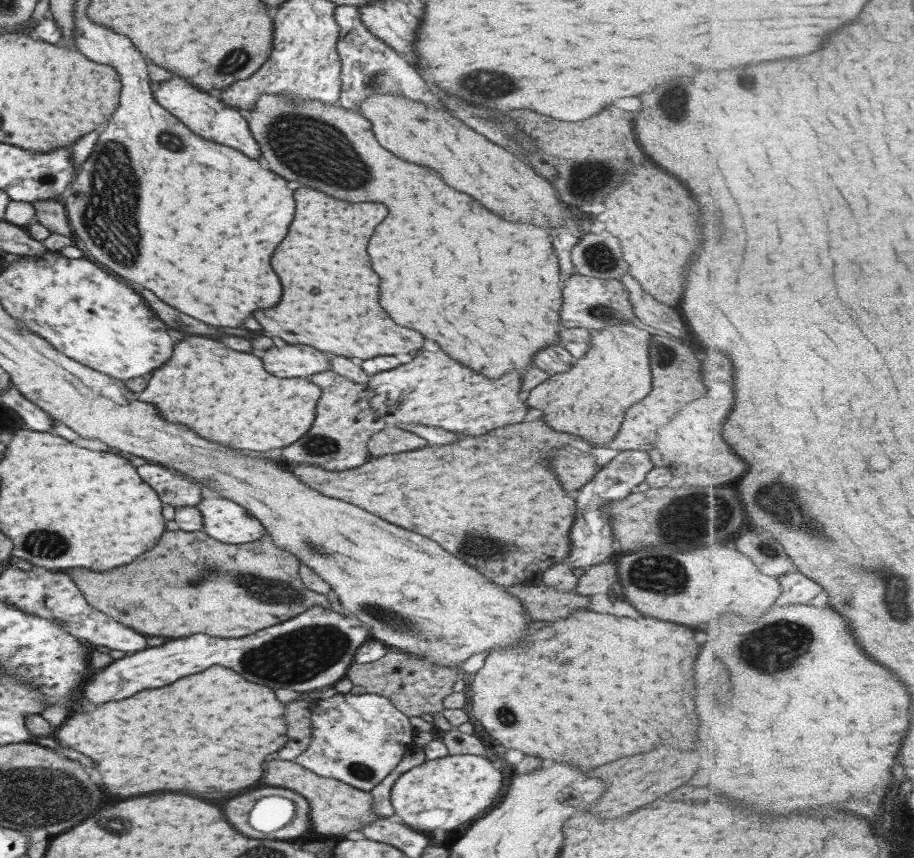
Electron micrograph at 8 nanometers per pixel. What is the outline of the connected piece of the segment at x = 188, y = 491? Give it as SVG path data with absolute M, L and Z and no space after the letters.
M153 464L137 466L137 474L141 476L141 480L145 484L149 484L157 492L157 496L163 504L169 504L173 508L195 507L201 498L199 486L193 484L191 480L187 480L185 475L171 474L169 470L153 466Z

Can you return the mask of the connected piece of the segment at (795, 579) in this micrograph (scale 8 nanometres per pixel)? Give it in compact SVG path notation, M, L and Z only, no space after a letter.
M798 570L778 576L777 580L781 582L783 590L781 596L775 600L774 605L777 606L812 604L815 598L823 592L821 584L817 584L817 581Z

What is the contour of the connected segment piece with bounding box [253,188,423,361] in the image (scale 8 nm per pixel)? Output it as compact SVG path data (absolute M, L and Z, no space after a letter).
M297 188L293 192L295 216L289 224L287 236L277 244L271 256L271 268L277 272L283 286L283 296L277 306L253 312L253 318L263 326L263 336L277 336L287 344L307 344L321 352L331 352L335 356L345 356L356 361L367 360L376 356L395 356L419 350L423 336L419 332L401 328L393 324L387 314L377 304L377 284L379 278L371 272L371 262L365 252L365 244L373 234L373 228L387 216L383 204L363 202L347 204L315 192L311 188Z

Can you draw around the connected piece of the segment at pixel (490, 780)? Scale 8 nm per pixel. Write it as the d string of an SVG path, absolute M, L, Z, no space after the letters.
M474 754L427 760L395 780L391 788L391 806L401 822L415 830L453 830L487 812L501 790L501 778L501 772L495 770L489 760Z

